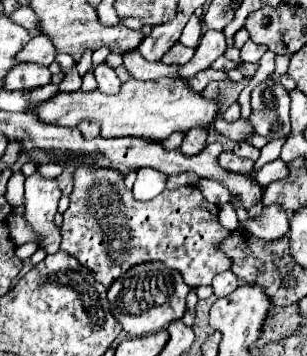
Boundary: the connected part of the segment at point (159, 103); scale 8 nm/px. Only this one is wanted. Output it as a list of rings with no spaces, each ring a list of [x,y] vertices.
[[[130,79],[122,83],[120,91],[114,95],[104,95],[94,91],[72,91],[56,93],[48,101],[32,107],[32,113],[44,121],[62,127],[78,127],[82,121],[94,121],[100,125],[102,137],[144,137],[144,139],[168,139],[172,131],[190,131],[194,125],[210,125],[218,113],[218,101],[208,101],[204,95],[196,95],[180,79],[152,79],[138,81]]]

